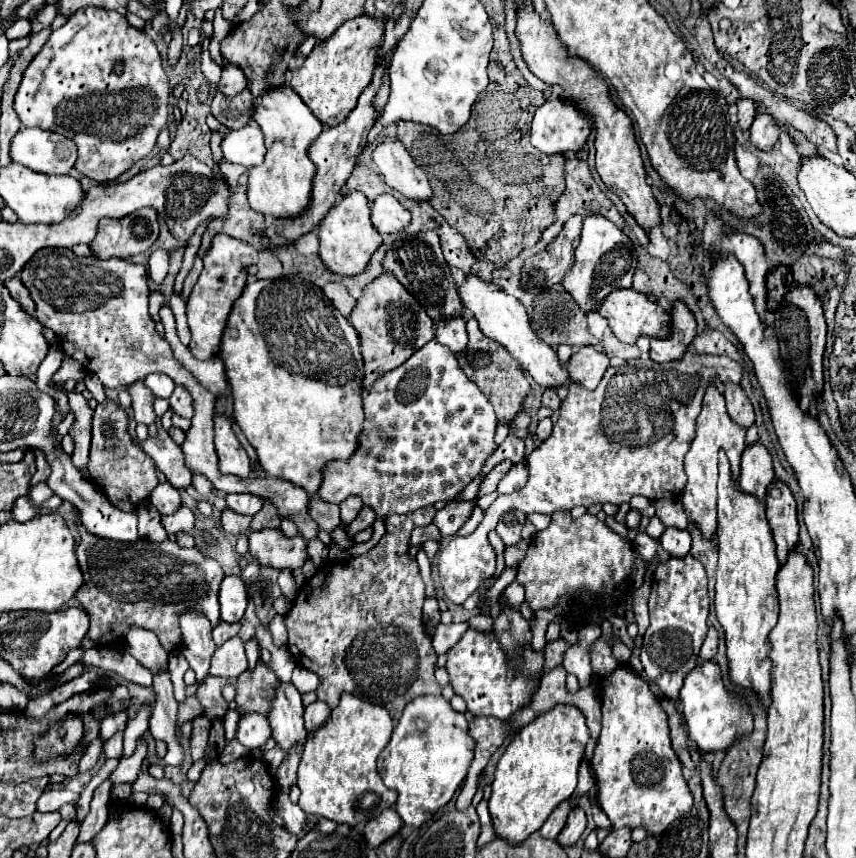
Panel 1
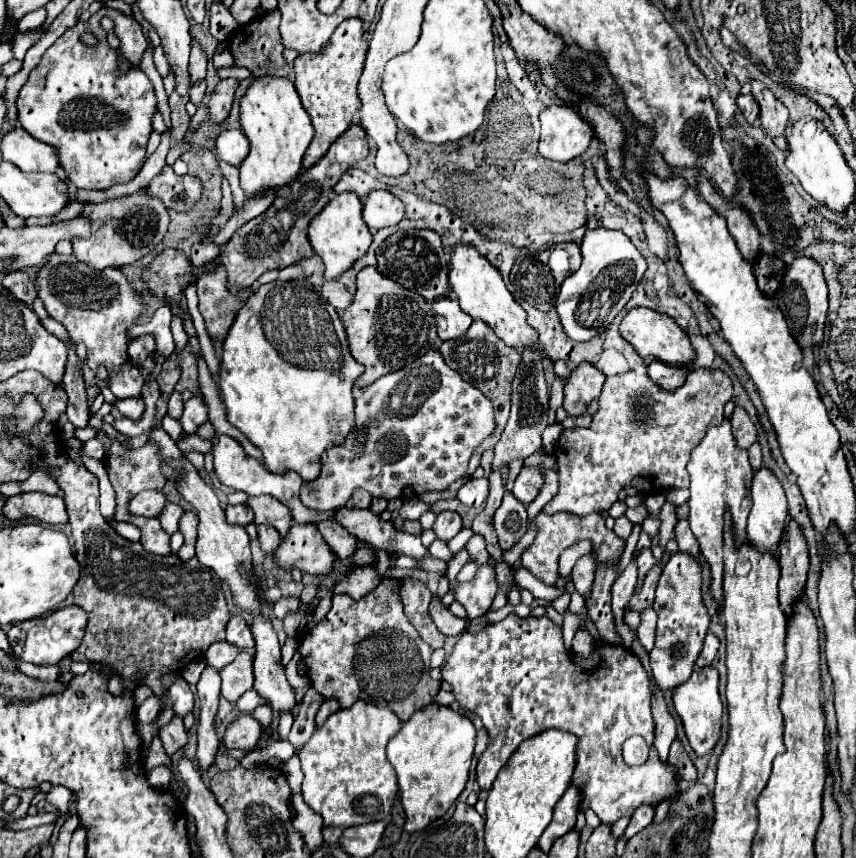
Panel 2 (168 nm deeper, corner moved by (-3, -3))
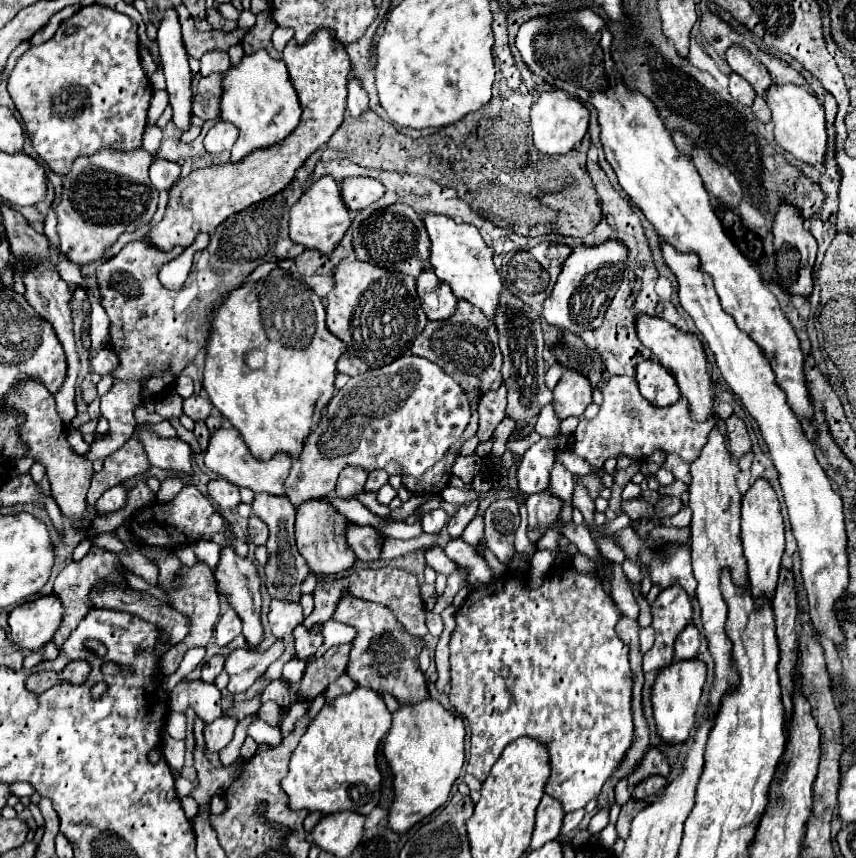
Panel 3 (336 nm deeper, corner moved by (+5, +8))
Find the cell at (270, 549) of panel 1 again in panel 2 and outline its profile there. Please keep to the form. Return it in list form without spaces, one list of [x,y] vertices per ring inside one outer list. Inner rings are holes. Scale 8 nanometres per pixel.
[[[292,524],[288,536],[278,546],[274,560],[284,570],[300,568],[302,572],[320,576],[334,570],[338,556],[328,548],[314,524]]]

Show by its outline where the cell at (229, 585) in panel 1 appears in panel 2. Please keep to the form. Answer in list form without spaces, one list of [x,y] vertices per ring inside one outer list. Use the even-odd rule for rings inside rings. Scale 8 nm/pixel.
[[[238,614],[232,616],[230,622],[228,622],[228,626],[226,626],[226,640],[230,644],[234,644],[236,648],[240,648],[240,650],[252,650],[254,648],[250,626]]]

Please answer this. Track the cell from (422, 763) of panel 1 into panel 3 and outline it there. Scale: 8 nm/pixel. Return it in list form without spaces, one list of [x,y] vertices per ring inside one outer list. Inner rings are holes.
[[[430,697],[416,705],[404,705],[394,713],[394,723],[384,739],[382,753],[392,769],[396,793],[388,821],[396,833],[406,833],[446,803],[450,787],[464,763],[464,723]]]

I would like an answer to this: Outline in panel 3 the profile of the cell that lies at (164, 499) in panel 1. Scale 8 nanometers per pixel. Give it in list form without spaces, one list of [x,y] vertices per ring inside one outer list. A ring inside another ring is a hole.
[[[116,485],[116,487],[112,487],[112,489],[108,489],[98,501],[96,501],[96,511],[98,513],[102,513],[102,515],[106,515],[106,513],[114,513],[114,511],[118,511],[118,509],[122,509],[124,505],[126,505],[126,499],[128,499],[128,487],[124,487],[124,485]]]

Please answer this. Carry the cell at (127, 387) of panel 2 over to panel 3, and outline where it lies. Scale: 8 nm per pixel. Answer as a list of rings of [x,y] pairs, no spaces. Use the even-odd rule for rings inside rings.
[[[104,347],[92,353],[92,367],[94,367],[94,373],[98,375],[112,375],[118,365],[120,365],[118,355],[112,353],[110,347]]]

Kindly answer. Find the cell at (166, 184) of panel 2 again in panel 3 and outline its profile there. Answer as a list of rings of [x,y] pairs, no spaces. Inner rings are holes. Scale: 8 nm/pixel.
[[[156,157],[150,165],[150,181],[158,191],[168,191],[180,177],[180,165]]]

